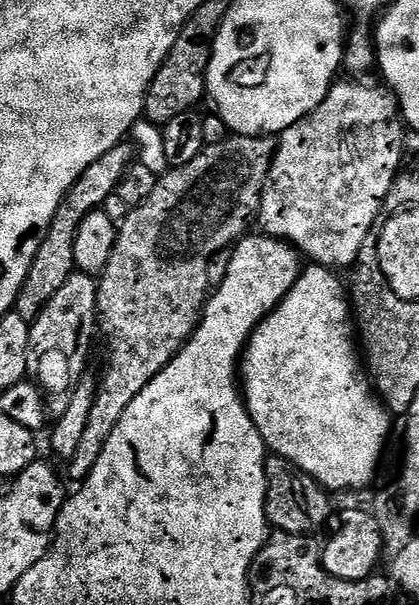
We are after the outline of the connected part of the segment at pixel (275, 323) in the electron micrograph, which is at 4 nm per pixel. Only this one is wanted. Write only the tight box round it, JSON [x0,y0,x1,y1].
[240,264,392,492]

